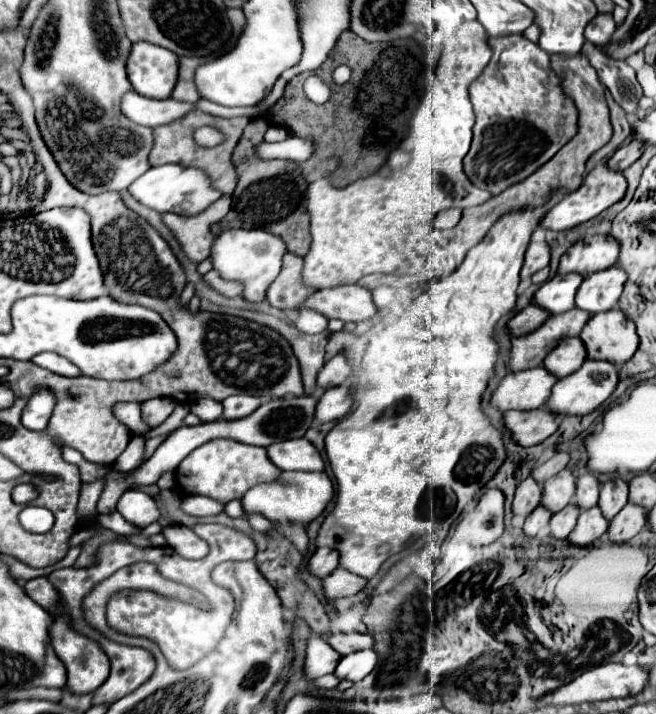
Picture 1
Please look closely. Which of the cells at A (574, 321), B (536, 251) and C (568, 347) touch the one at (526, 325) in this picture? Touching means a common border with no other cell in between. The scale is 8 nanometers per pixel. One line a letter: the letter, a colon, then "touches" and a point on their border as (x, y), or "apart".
A: touches (532, 331)
B: apart
C: apart

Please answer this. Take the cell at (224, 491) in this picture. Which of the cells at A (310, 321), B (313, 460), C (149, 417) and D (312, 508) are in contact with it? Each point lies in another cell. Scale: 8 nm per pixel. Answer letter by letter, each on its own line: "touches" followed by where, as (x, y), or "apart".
A: apart
B: touches (272, 461)
C: apart
D: touches (258, 483)

